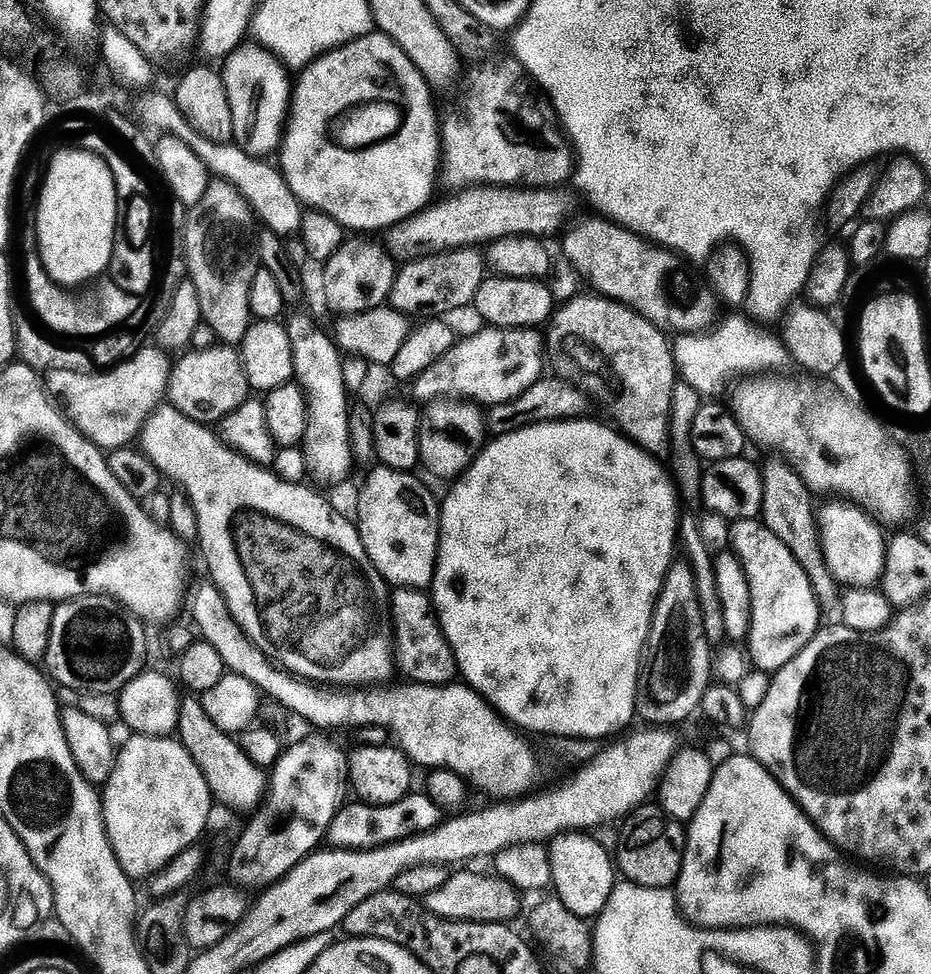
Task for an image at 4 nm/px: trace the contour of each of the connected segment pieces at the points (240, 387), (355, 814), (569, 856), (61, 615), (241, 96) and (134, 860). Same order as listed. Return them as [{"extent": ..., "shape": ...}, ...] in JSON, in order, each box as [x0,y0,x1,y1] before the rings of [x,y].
[{"extent":[166,346,250,426],"shape":[[[217,346],[201,352],[189,351],[184,355],[188,356],[175,361],[168,381],[166,396],[171,407],[177,408],[199,424],[216,426],[249,399],[250,389],[244,373],[244,363],[240,361],[239,351],[235,347]]]},{"extent":[328,794,442,852],"shape":[[[409,794],[393,804],[365,804],[355,802],[339,809],[331,817],[332,825],[328,828],[328,840],[333,849],[349,852],[371,852],[375,848],[385,848],[419,836],[421,832],[433,831],[441,823],[442,812],[426,794]]]},{"extent":[549,832,616,920],"shape":[[[567,832],[556,836],[549,845],[549,856],[551,858],[552,884],[557,888],[557,899],[560,899],[571,913],[578,914],[579,917],[590,920],[600,915],[604,911],[605,904],[609,900],[616,885],[616,872],[612,861],[611,853],[589,833]]]},{"extent":[46,596,147,694],"shape":[[[79,596],[76,600],[57,603],[54,626],[50,630],[50,650],[46,661],[47,675],[57,685],[60,683],[64,688],[73,688],[73,693],[76,694],[81,692],[119,693],[133,678],[145,671],[147,637],[145,621],[108,596]]]},{"extent":[222,46,294,158],"shape":[[[261,46],[248,47],[237,48],[223,61],[222,75],[234,118],[235,143],[251,156],[268,158],[281,147],[290,119],[294,84],[288,81],[290,72],[280,57]]]},{"extent":[102,734,214,882],"shape":[[[139,734],[133,735],[131,738],[133,739],[132,741],[129,739],[123,745],[125,748],[121,747],[119,749],[116,763],[112,766],[112,773],[108,775],[108,779],[102,788],[102,803],[104,805],[104,829],[108,831],[108,841],[112,844],[114,854],[118,858],[122,870],[128,875],[128,879],[133,882],[139,882],[139,880],[145,879],[144,881],[147,881],[149,878],[158,875],[168,863],[174,858],[178,858],[178,854],[182,854],[186,848],[193,847],[199,841],[196,839],[203,834],[204,827],[209,827],[208,815],[212,807],[214,807],[214,801],[212,792],[206,786],[206,778],[202,778],[202,770],[198,770],[194,758],[190,758],[190,754],[185,750],[179,739],[142,736]]]}]

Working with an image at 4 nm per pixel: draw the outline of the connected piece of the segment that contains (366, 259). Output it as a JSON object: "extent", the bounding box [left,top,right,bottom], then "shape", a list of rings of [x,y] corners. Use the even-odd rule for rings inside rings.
{"extent":[323,238,398,318],"shape":[[[352,238],[336,251],[323,265],[324,268],[324,300],[332,312],[337,312],[337,317],[347,318],[357,316],[363,312],[369,312],[375,308],[382,308],[388,304],[388,296],[392,293],[392,287],[396,281],[398,271],[397,263],[392,260],[383,247],[366,244],[365,239]]]}

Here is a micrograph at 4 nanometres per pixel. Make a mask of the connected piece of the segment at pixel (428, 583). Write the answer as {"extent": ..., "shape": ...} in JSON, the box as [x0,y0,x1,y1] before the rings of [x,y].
{"extent":[354,466,440,590],"shape":[[[376,466],[367,473],[368,481],[363,482],[360,489],[360,497],[357,502],[357,512],[354,519],[356,528],[360,532],[362,538],[362,546],[366,546],[366,554],[370,558],[370,562],[374,562],[374,566],[384,575],[389,585],[396,588],[418,588],[428,590],[432,587],[432,579],[436,573],[436,559],[438,558],[438,550],[440,549],[440,504],[438,500],[432,497],[432,492],[420,480],[415,480],[412,472],[399,472],[393,468]]]}

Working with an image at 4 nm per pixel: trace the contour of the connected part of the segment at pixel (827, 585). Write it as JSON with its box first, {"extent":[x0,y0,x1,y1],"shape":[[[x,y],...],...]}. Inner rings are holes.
{"extent":[760,458,844,626],"shape":[[[772,458],[768,465],[763,465],[764,493],[760,516],[764,525],[779,538],[794,554],[798,566],[806,570],[820,607],[820,618],[825,625],[840,626],[844,622],[844,592],[840,581],[834,578],[824,553],[824,541],[820,534],[818,508],[812,505],[813,489],[802,482],[802,478],[780,458]]]}

